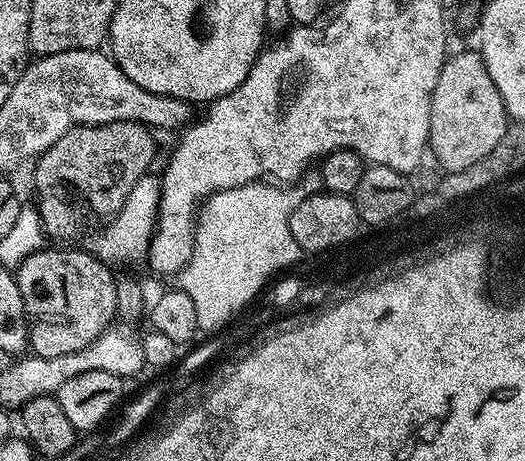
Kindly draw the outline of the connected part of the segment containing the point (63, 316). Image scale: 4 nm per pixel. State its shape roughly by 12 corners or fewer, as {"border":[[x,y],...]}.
{"border":[[43,247],[16,268],[36,356],[82,350],[116,316],[99,257]]}

